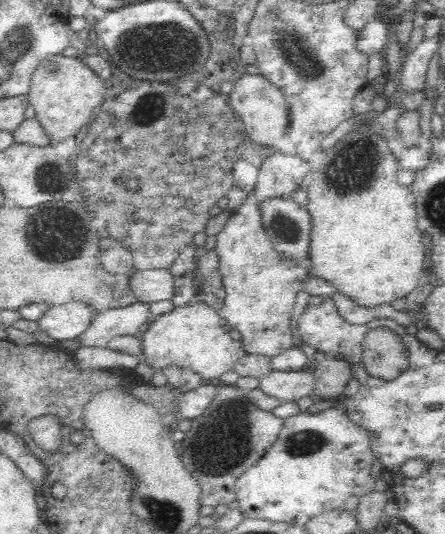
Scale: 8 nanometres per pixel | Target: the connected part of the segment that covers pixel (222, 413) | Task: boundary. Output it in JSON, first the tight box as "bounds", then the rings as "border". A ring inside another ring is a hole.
{"bounds":[181,383,284,508],"border":[[[219,383],[212,403],[202,412],[202,415],[191,419],[191,428],[184,439],[184,455],[181,455],[184,466],[202,484],[201,503],[216,508],[218,505],[228,505],[236,501],[238,479],[268,451],[269,447],[272,447],[283,427],[284,419],[276,416],[273,411],[258,407],[248,398],[247,391],[239,388],[236,383]]]}

